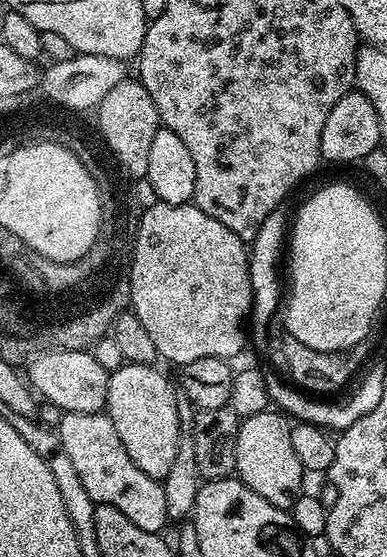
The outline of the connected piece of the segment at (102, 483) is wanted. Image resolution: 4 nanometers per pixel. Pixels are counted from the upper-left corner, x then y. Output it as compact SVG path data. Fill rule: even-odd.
M65 412L58 428L58 436L60 448L66 451L70 463L74 463L74 467L78 470L78 479L82 479L82 487L86 487L86 495L90 495L90 499L97 505L109 505L122 511L122 515L126 515L126 519L130 519L134 527L142 527L142 531L160 533L163 525L169 524L170 518L166 511L166 491L163 484L157 478L146 475L146 471L142 471L142 467L138 467L138 463L130 459L126 447L122 447L122 439L118 439L118 430L114 428L114 423L108 418L107 412Z

